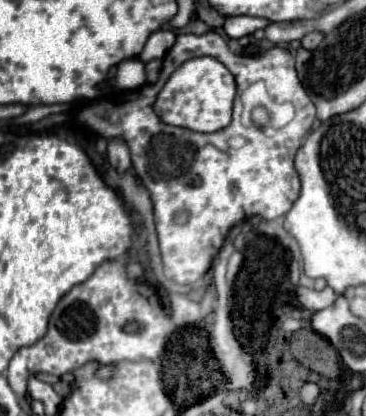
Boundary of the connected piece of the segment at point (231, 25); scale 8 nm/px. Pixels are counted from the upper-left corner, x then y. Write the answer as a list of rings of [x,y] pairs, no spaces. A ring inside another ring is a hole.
[[[234,16],[234,18],[226,18],[224,22],[224,30],[230,38],[242,38],[242,36],[250,36],[254,30],[258,28],[266,28],[270,22],[266,18],[250,18],[250,16]]]

